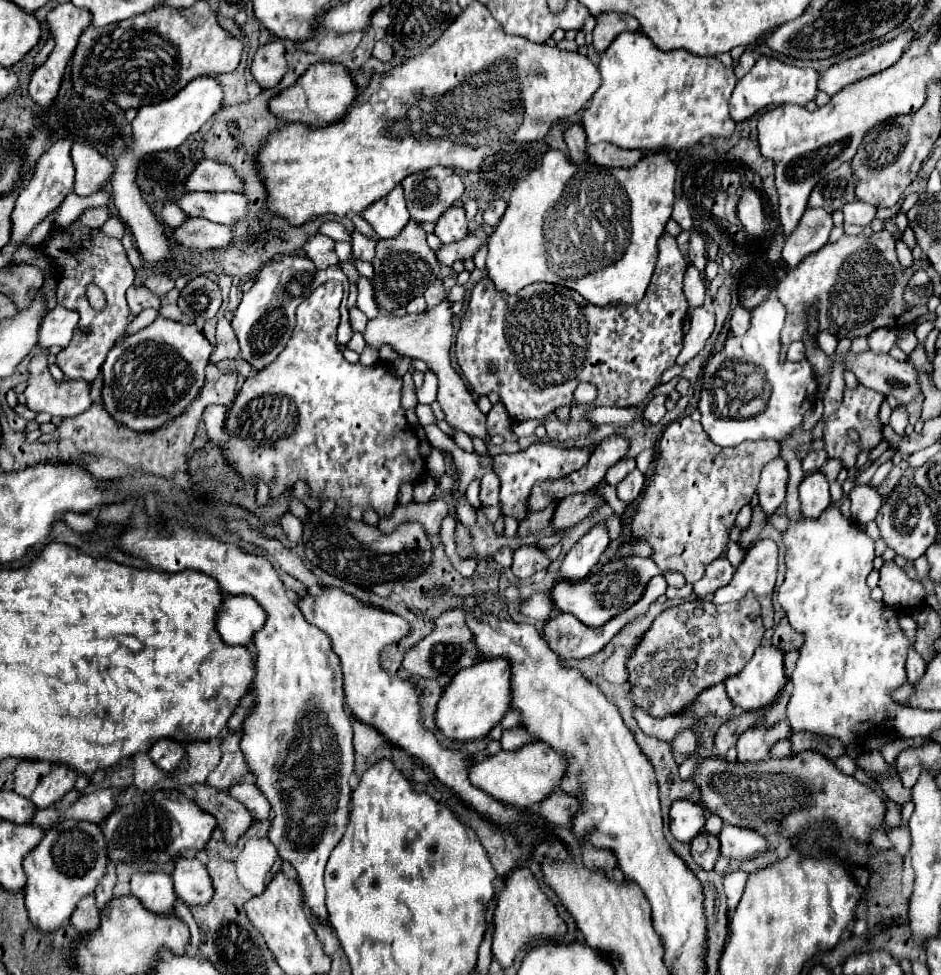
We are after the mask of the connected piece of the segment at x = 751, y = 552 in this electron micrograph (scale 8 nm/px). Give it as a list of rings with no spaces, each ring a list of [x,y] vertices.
[[[762,539],[762,541],[756,541],[748,551],[746,551],[746,557],[744,561],[740,563],[740,567],[736,569],[732,581],[726,585],[726,587],[720,587],[716,593],[714,593],[714,603],[716,605],[722,605],[722,603],[732,603],[736,599],[740,599],[740,591],[754,591],[756,600],[760,603],[761,619],[764,627],[770,629],[774,625],[774,609],[773,602],[770,601],[773,596],[773,591],[776,583],[778,573],[778,545],[772,541],[772,539]]]

